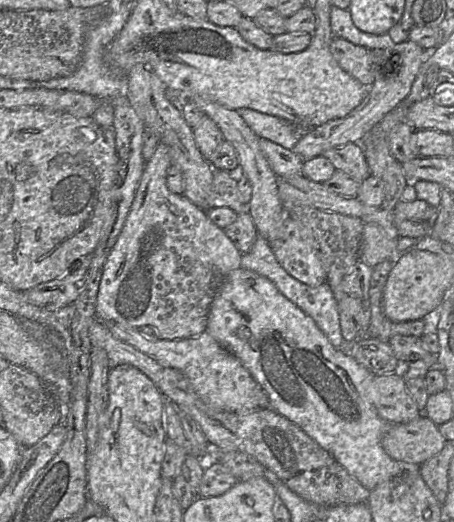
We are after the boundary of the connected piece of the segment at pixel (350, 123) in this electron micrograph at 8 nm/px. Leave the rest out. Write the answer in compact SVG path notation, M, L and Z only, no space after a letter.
M407 40L400 44L396 44L394 49L395 54L399 56L399 70L396 75L385 77L383 79L375 79L375 82L370 86L368 94L365 99L346 117L334 119L324 123L319 127L308 129L304 131L304 134L294 146L292 151L299 155L304 160L311 159L317 156L321 156L326 150L343 146L348 143L359 143L374 127L376 127L390 112L398 107L403 100L408 96L411 91L412 85L420 71L423 62L426 59L426 54L431 51L426 51L418 44Z

